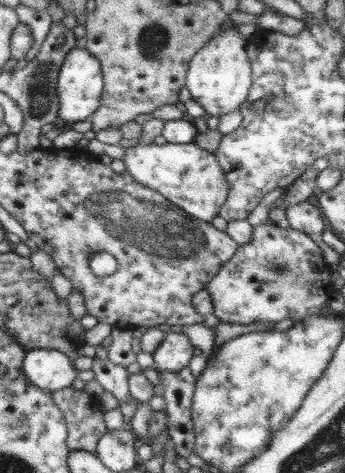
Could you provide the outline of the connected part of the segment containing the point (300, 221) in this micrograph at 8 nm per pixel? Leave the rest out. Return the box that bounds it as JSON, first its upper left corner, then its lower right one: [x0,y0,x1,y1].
[286,202,329,237]

